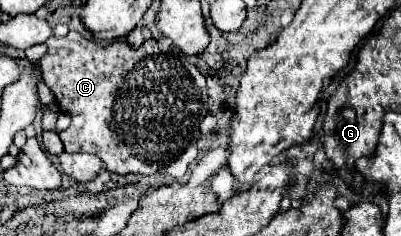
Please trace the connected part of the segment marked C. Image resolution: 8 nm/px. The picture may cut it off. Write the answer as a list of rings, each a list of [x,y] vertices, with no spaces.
[[[68,32],[64,38],[48,38],[46,46],[48,52],[38,62],[44,82],[52,90],[60,112],[72,118],[72,124],[60,132],[66,152],[96,154],[106,164],[106,170],[118,174],[156,174],[200,138],[198,124],[208,114],[206,78],[178,48],[162,50],[154,38],[146,40],[136,50],[124,40],[100,46],[78,32]]]

